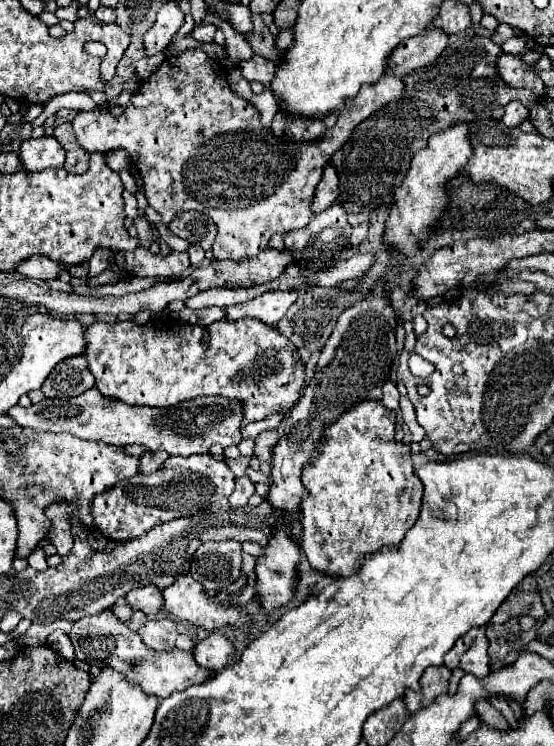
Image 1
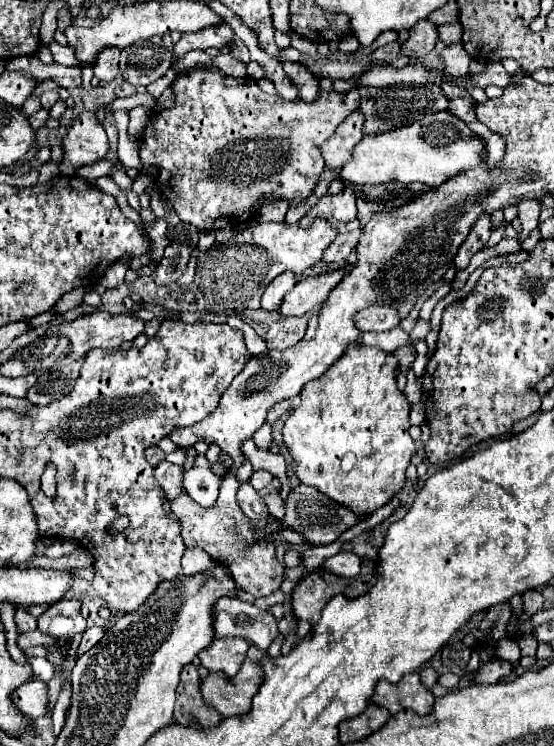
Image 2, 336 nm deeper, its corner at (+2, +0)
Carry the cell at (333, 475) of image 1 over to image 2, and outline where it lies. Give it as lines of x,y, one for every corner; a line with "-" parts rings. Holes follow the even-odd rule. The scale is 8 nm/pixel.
349,347
321,379
303,387
301,401
283,427
301,483
317,487
357,515
377,511
403,489
405,471
417,453
409,435
411,405
395,381
397,367
397,357
379,347

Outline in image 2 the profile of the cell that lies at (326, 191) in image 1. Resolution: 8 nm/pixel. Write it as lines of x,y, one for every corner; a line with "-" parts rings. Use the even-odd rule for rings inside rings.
355,111
321,145
321,151
323,151
327,167
339,169
351,159
353,147
363,139
363,123
365,123
365,117
361,117
361,111

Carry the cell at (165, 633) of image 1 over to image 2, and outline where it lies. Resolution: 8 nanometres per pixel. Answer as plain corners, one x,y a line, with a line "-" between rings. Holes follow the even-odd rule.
187,665
181,673
181,683
177,687
175,723
193,725
193,721
197,721
199,729
209,729
209,727
217,727
221,719
223,719
221,713
213,711
203,700
197,669
193,665

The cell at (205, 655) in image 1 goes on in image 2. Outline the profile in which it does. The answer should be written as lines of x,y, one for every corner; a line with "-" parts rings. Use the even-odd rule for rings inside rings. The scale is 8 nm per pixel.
237,637
215,639
209,649
201,651
201,665
211,673
223,673
225,677
233,677
237,675
243,659
247,657
249,645
249,641

